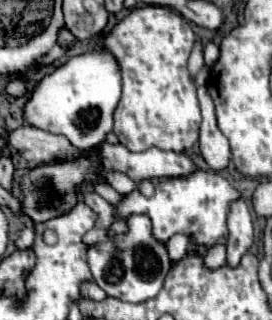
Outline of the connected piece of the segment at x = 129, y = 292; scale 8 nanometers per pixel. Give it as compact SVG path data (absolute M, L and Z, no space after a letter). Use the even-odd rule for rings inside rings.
M93 190L85 192L85 204L97 214L93 230L83 236L83 244L87 246L87 264L95 284L101 286L107 296L125 302L145 302L149 298L155 298L163 286L165 274L169 272L171 260L165 244L153 236L151 220L145 214L131 214L125 218L129 230L125 234L111 234L109 228L115 220L119 220L115 206Z

